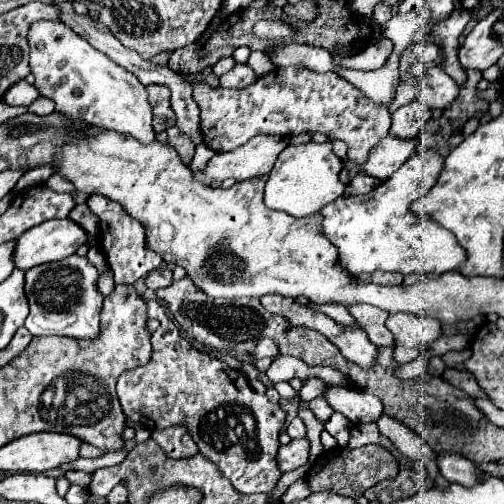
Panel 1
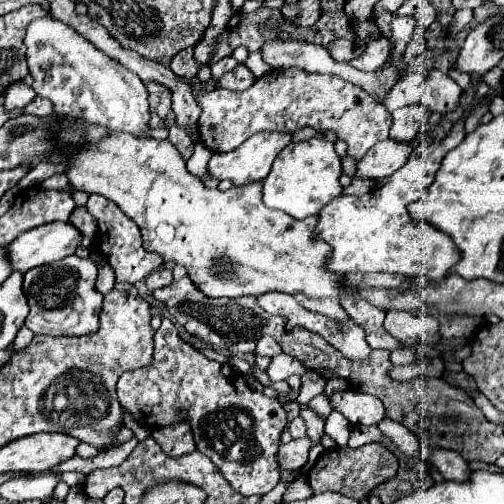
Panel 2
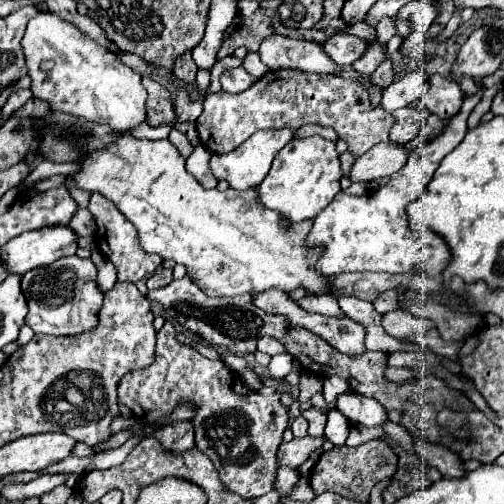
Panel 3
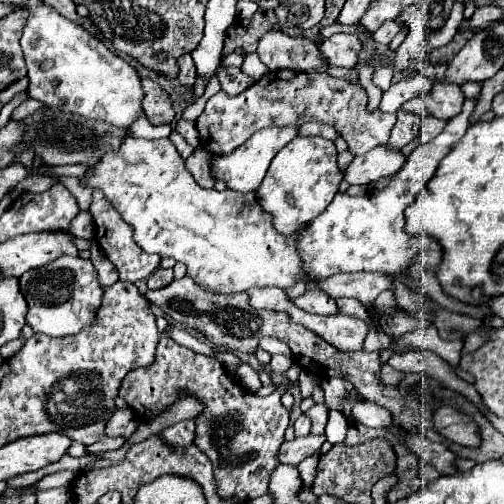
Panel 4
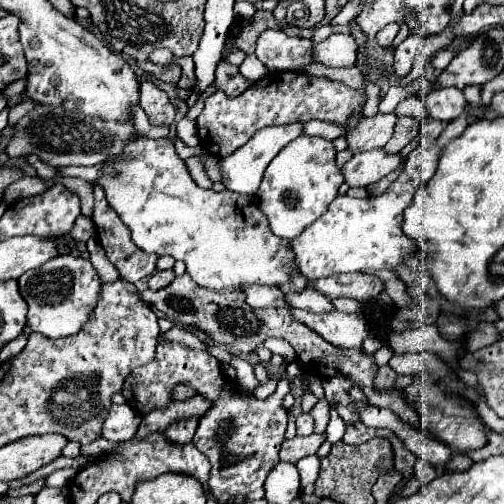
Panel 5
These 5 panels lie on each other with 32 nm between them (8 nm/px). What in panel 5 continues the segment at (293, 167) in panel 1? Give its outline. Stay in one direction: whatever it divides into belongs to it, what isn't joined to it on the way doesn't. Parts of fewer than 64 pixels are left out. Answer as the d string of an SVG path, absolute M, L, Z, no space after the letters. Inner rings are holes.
M298 136L270 162L264 180L254 194L254 202L268 216L270 228L276 236L294 240L306 226L326 212L328 204L338 196L342 182L344 176L336 166L334 144L322 138Z

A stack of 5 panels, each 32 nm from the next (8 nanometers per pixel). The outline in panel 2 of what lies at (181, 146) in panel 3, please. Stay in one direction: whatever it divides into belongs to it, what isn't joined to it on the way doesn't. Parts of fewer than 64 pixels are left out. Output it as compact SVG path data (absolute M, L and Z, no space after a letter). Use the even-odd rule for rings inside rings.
M172 126L168 140L178 148L178 152L182 154L184 160L188 160L188 158L192 156L192 152L194 152L194 142L192 142L192 138L190 138L182 128Z

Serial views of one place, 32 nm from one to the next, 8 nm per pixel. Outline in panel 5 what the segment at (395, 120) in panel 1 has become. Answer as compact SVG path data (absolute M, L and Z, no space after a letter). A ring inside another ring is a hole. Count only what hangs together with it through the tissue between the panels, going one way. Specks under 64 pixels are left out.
M398 116L398 122L394 126L394 134L388 140L388 144L384 146L384 150L390 152L390 154L400 152L420 132L420 128L422 128L422 122L418 118L414 118L414 116Z

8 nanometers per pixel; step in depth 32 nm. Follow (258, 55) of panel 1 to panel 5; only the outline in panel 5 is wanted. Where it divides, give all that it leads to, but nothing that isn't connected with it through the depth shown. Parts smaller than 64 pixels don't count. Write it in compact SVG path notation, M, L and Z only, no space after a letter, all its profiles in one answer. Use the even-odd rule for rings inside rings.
M250 54L250 56L246 56L246 60L242 62L240 72L248 78L248 82L256 82L256 80L260 80L260 78L268 72L268 68L264 68L264 64L260 64L260 60L256 60L254 54Z

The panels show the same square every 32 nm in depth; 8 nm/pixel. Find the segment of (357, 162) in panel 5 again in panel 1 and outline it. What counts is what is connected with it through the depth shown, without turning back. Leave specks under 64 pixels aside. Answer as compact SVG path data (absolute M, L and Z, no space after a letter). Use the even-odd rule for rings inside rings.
M389 134L372 148L368 160L362 166L362 172L370 174L370 176L376 176L380 180L386 180L412 154L416 154L418 146L420 146L420 142L416 138L412 138L412 140L400 140L400 138Z

